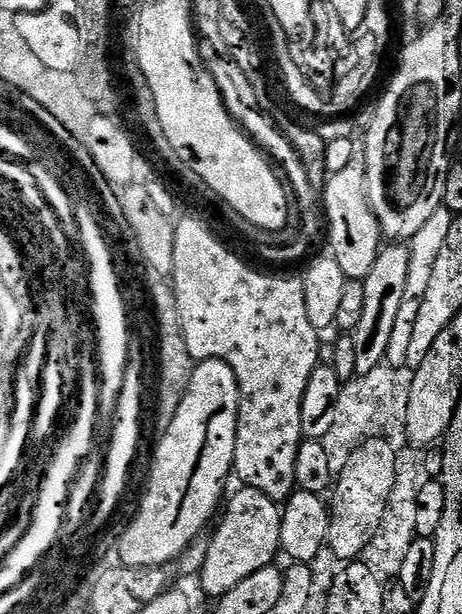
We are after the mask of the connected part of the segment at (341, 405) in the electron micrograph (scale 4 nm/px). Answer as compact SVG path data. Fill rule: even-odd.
M383 363L341 388L338 404L334 409L336 421L322 440L329 453L328 462L333 477L340 475L354 449L365 439L393 437L392 435L403 432L413 375L413 369Z

